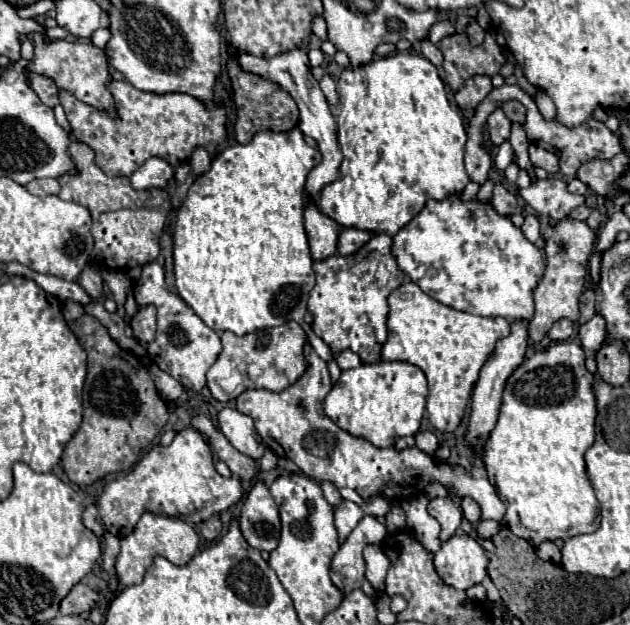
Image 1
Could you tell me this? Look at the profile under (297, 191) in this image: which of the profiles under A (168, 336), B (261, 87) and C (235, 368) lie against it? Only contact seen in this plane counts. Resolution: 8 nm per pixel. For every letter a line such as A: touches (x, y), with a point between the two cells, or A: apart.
A: touches (195, 312)
B: touches (264, 130)
C: touches (261, 328)

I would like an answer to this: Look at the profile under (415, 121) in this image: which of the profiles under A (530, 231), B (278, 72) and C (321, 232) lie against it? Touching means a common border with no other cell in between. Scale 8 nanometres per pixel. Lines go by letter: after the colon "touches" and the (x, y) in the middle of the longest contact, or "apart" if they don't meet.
A: apart
B: touches (341, 154)
C: touches (327, 215)

